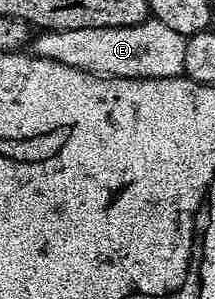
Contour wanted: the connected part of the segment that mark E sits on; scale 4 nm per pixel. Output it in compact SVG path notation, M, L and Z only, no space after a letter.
M148 19L133 27L85 27L81 31L43 31L34 38L34 56L77 67L96 77L178 77L185 67L186 37Z

